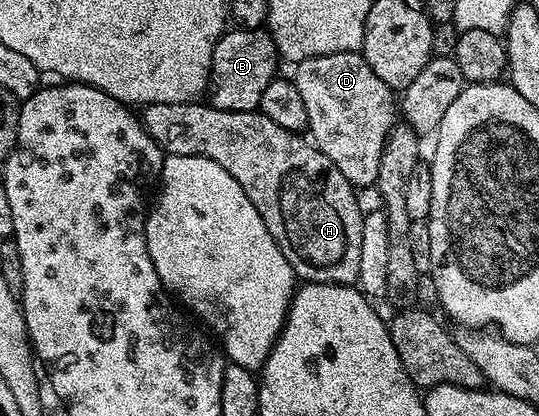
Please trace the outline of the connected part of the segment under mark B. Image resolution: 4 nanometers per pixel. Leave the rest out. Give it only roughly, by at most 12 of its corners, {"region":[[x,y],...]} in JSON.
{"region":[[268,29],[215,44],[211,104],[257,110],[278,77]]}

